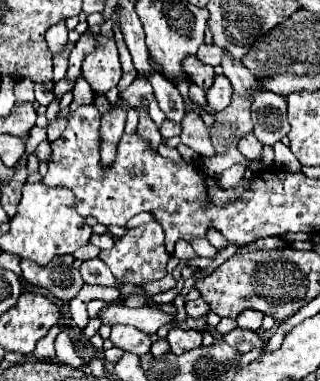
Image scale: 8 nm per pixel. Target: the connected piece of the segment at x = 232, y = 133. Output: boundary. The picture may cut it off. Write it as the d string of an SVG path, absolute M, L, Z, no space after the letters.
M233 93L229 107L215 113L215 125L211 127L211 141L217 153L227 151L229 147L237 147L239 135L245 135L249 131L249 109L251 99Z

